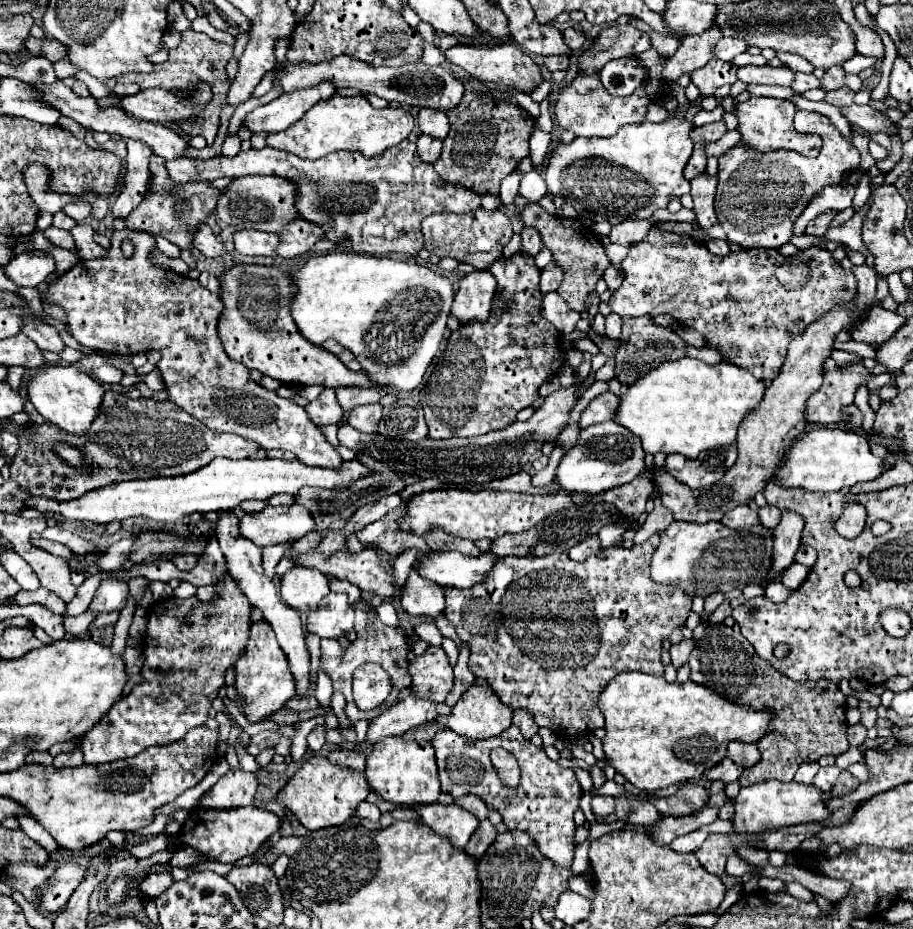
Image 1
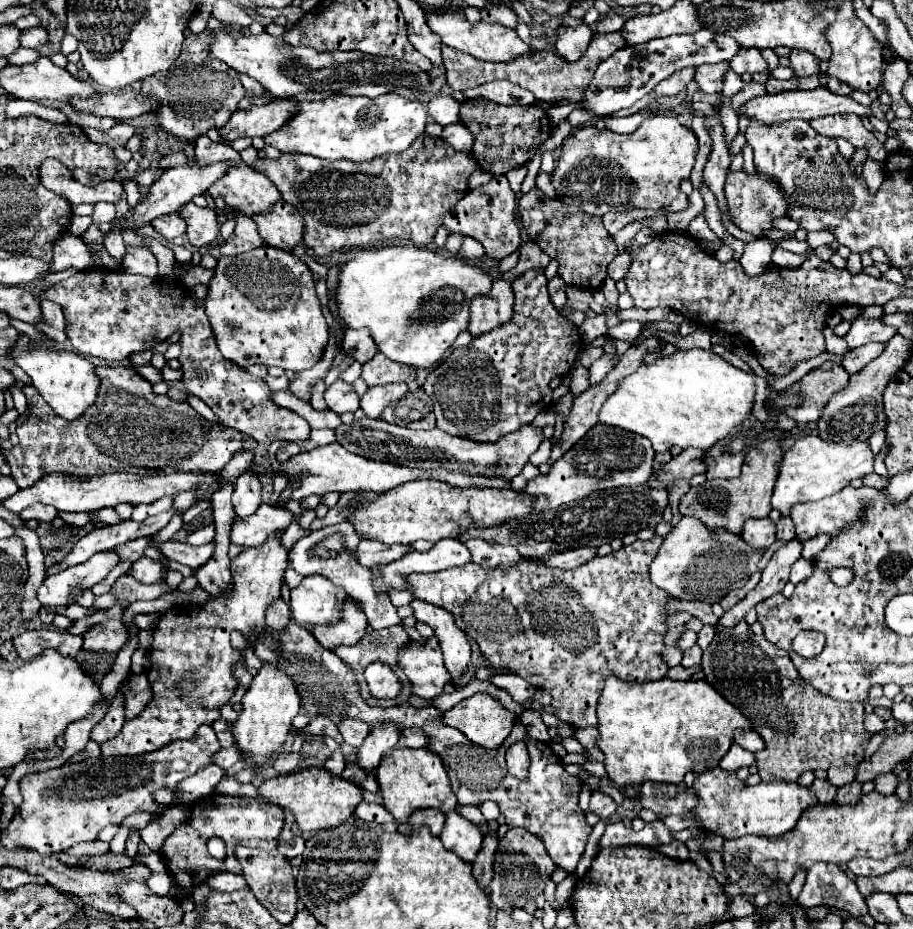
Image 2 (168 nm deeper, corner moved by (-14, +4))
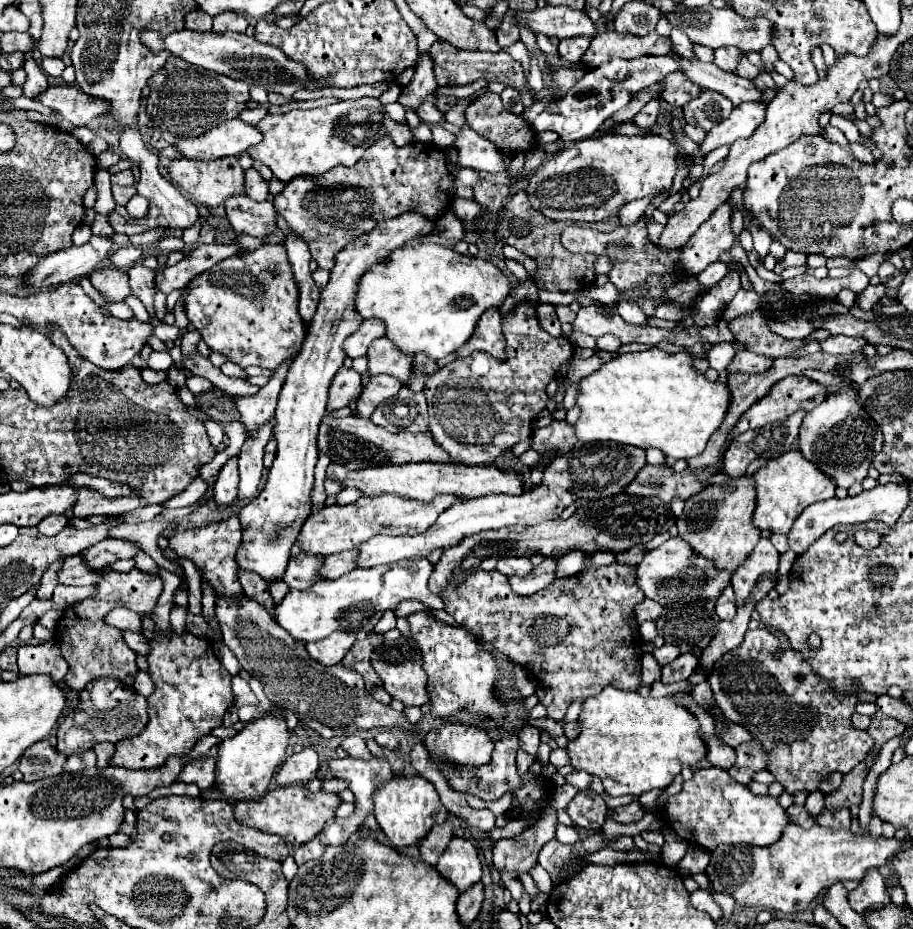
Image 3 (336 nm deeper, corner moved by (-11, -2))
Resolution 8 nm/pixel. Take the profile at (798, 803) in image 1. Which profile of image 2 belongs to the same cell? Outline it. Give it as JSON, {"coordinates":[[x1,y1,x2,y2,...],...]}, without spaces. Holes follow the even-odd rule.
{"coordinates":[[713,767,697,775,693,789,699,797,695,815,703,821,703,829,709,829,725,839,735,839,743,835,767,835,777,837,791,831,803,811,815,807,819,801,811,795,809,787,799,783,759,783,747,787,739,783,735,773,725,773,721,767]]}

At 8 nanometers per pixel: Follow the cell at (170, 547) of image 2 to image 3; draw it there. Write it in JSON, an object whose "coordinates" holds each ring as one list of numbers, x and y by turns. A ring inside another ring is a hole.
{"coordinates":[[104,539,98,545,86,549,82,555,84,563,92,569,98,567,106,567,106,563,110,561,118,561,118,559,132,559,136,555,138,547,130,541,118,541,118,539]]}

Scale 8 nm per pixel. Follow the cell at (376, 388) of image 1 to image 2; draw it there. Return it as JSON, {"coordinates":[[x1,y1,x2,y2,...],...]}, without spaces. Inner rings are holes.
{"coordinates":[[377,353,371,361,363,365,361,377,365,379,367,387,387,385,387,383,411,383,415,379,415,369,395,363,387,359,383,353]]}

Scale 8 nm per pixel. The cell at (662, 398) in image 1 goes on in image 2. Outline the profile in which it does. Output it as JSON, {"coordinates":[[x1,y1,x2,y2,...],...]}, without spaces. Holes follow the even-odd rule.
{"coordinates":[[689,349,689,351,675,351,669,357,655,361,653,365,641,365,633,375,625,377,615,393,607,397,599,411,599,421,621,427,625,431,637,433,647,437,653,443,655,451,669,451,673,445,687,449,711,449,717,441,729,435,733,427,747,421,751,417,755,403,755,375,751,371,741,371,723,357,713,351,705,349]]}

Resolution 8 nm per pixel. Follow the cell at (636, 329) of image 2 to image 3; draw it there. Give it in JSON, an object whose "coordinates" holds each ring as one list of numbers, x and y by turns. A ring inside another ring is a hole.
{"coordinates":[[602,335,602,337,598,337,596,339,596,347,600,349,600,351,618,351,618,347,620,347,622,343,620,343,620,339,618,337,614,337,614,335]]}

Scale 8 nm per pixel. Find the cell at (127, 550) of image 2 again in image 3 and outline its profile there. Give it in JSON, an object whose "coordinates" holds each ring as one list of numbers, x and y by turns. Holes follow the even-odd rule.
{"coordinates":[[80,555,66,557,58,571,58,583,60,585,94,585,98,583,98,577,92,571,94,569,86,567]]}

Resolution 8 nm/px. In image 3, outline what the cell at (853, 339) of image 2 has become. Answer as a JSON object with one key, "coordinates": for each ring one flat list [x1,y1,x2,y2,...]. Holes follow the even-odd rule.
{"coordinates":[[834,335,828,339,818,341,820,349,824,353,832,353,832,355,846,355,846,353,854,353,858,349,862,349,866,345,864,339,860,337,846,337,846,335]]}

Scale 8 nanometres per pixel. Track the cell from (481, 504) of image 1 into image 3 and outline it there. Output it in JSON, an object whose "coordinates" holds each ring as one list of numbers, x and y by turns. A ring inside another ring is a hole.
{"coordinates":[[390,493,378,497,364,495,352,505,330,505,316,513,310,513,300,527,300,537,296,537,296,543,308,555,332,555,356,549,360,543,368,541,374,535,416,535,428,529,436,517,456,501,460,499,452,495,438,495,430,505,422,505,418,501,408,501]]}

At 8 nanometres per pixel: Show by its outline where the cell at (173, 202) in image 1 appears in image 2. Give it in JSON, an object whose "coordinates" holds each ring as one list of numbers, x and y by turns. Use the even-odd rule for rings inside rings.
{"coordinates":[[179,211,171,213,171,215,161,215,159,219,153,219,151,221,153,229,157,233,161,233,165,239,175,239,175,237,181,237,187,229,187,223,185,219,179,215]]}

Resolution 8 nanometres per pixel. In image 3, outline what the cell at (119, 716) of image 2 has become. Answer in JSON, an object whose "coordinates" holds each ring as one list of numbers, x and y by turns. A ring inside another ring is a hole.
{"coordinates":[[98,743,98,745,94,745,94,753,98,755,96,767,104,769,104,767,108,767,108,763,110,763,110,759,112,759,114,745,112,745,112,743]]}

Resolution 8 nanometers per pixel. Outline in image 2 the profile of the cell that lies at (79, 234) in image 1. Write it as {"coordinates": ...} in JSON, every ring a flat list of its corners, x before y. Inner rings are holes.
{"coordinates":[[127,247,121,265,127,273,141,273,147,277,157,277,157,257,147,247]]}

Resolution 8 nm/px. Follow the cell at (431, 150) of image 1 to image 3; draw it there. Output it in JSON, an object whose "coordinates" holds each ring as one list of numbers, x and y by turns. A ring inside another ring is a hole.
{"coordinates":[[462,127,462,131,456,135,456,147,462,167,496,173,506,171,510,165,510,157,504,157,502,149,496,149,492,141,480,137,470,127]]}

